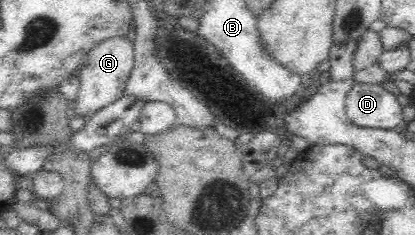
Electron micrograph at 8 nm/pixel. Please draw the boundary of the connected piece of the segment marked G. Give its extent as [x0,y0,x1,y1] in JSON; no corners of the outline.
[72,34,134,118]

